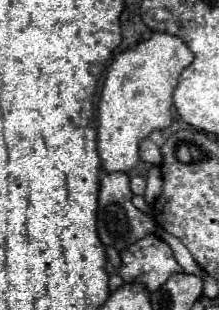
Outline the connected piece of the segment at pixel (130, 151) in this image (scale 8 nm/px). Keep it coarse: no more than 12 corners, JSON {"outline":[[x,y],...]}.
{"outline":[[151,32],[115,56],[101,90],[97,152],[107,172],[171,124],[171,94],[195,56]]}

